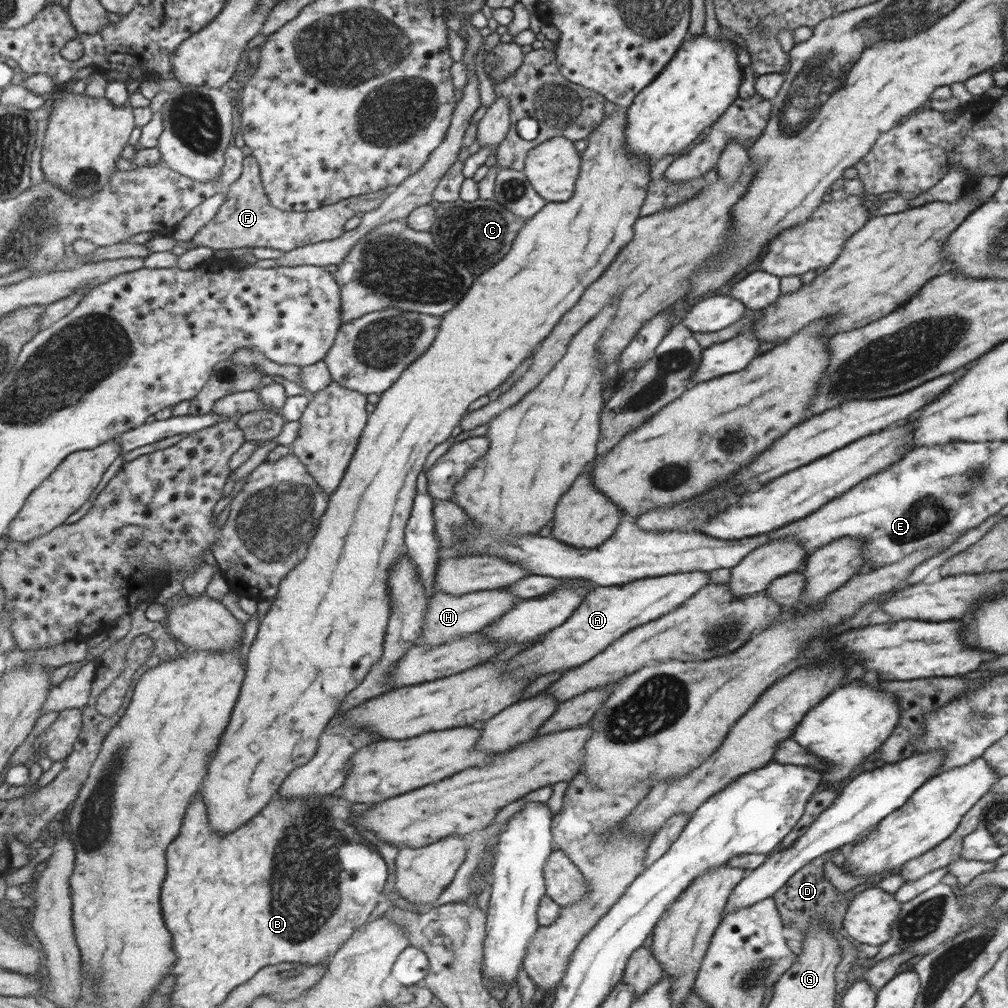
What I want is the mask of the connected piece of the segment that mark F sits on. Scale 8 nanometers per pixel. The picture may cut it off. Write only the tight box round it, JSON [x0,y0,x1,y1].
[193,154,369,252]

